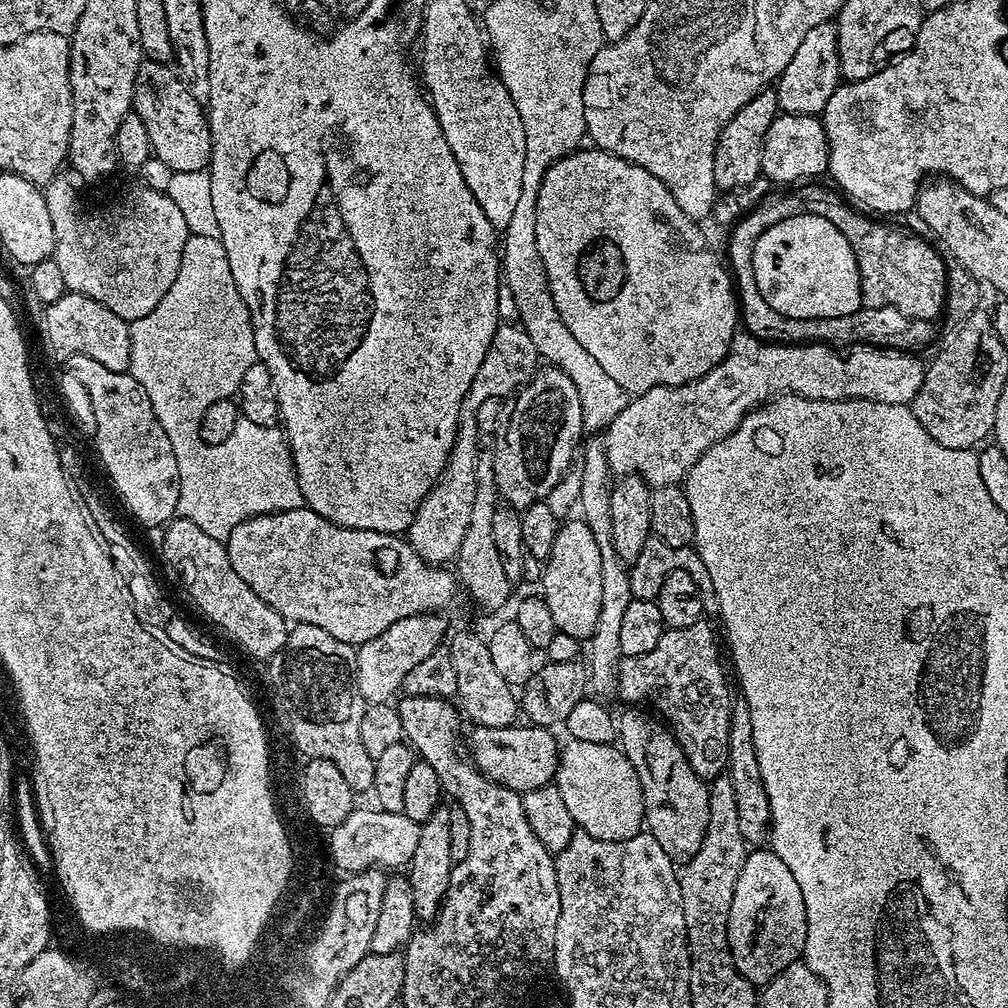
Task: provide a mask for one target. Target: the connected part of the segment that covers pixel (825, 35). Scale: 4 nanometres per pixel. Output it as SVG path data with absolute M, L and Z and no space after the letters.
M831 23L819 24L802 38L794 58L782 70L779 80L775 81L776 106L781 113L789 112L799 116L814 116L823 113L830 94L842 82L840 59L836 49L836 30Z

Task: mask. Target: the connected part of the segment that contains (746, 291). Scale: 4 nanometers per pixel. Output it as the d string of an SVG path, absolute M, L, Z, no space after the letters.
M752 267L745 269L744 275L735 277L734 291L738 297L738 312L748 312L748 322L744 328L756 328L757 341L764 344L810 344L831 342L836 346L849 344L875 344L878 348L897 348L900 352L923 353L923 348L936 336L936 324L931 320L916 320L893 308L861 307L859 312L846 314L842 318L790 318L778 314L758 290L754 282Z

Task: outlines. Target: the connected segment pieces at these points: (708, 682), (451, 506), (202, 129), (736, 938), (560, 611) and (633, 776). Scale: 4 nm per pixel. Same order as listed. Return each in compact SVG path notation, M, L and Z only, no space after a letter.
M702 618L694 626L669 628L658 638L658 646L650 654L623 657L614 688L629 705L643 705L643 700L653 704L648 706L663 717L676 735L694 774L711 782L725 775L728 766L734 695L728 689L728 676L720 661L716 636L707 623Z
M504 322L496 329L490 342L490 350L486 350L486 358L482 358L482 366L478 366L478 374L474 374L474 382L470 382L470 390L464 396L460 407L456 441L450 450L450 458L446 462L444 472L437 484L428 492L427 498L420 503L412 520L416 540L411 541L411 546L427 564L444 566L455 561L470 523L470 510L473 509L477 489L476 411L486 399L511 397L518 386L527 384L536 375L538 371L536 363L541 363L541 360L534 342L530 342L530 334L526 334L519 323Z
M145 59L140 65L134 110L146 122L152 155L173 172L203 172L212 162L212 132L201 101L194 98L175 67L159 60Z
M760 846L744 857L738 886L734 886L734 902L730 902L728 941L734 962L743 976L757 986L763 986L780 972L786 971L801 959L806 942L806 902L802 902L802 890L794 882L794 874L771 847Z
M572 518L561 523L554 538L554 550L550 550L548 559L543 561L543 586L542 595L546 606L550 606L557 632L570 634L570 638L581 642L591 638L594 626L598 626L598 610L602 610L602 554L598 554L598 542L594 542L594 534L590 534L590 526L586 526L583 519Z
M569 739L567 743L560 748L560 764L556 767L554 783L566 801L570 818L574 818L577 829L599 840L625 840L640 833L645 827L644 791L634 766L626 759L623 751L619 747L598 742Z

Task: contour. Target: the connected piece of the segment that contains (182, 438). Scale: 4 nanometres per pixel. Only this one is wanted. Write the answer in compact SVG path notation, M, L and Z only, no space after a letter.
M189 235L186 250L182 250L182 262L178 266L178 278L174 278L174 286L166 290L166 298L162 298L162 302L158 302L158 306L154 306L154 310L150 310L146 318L131 321L130 327L132 377L139 382L142 390L146 390L146 398L150 398L154 414L158 414L158 422L162 422L162 430L166 430L166 438L170 438L170 450L174 450L174 458L178 462L179 515L194 522L194 526L202 526L202 530L206 530L210 538L226 541L234 526L252 516L301 507L304 499L287 443L280 442L276 452L246 453L244 468L235 468L230 461L224 460L220 468L225 473L220 472L216 476L212 469L216 460L208 456L210 445L200 437L202 414L206 414L206 410L210 410L214 402L235 397L239 393L246 370L250 370L250 366L258 360L250 310L246 302L242 302L238 286L234 286L234 274L230 274L230 258L226 258L226 250L219 238Z

